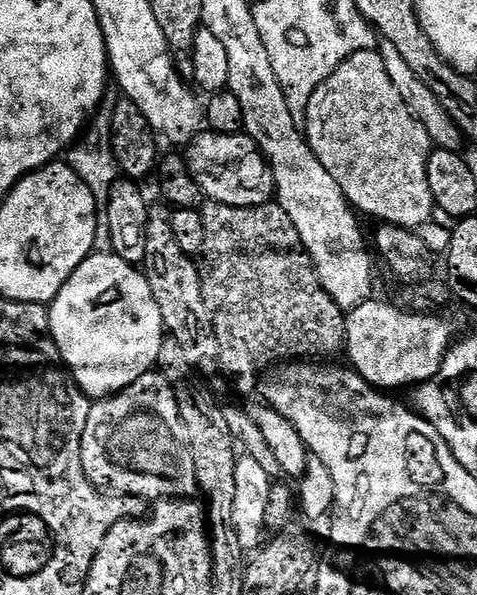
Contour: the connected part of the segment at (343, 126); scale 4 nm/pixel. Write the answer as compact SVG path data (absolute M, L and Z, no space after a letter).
M374 48L361 50L344 59L323 83L316 87L305 104L307 129L305 140L312 154L336 180L347 204L360 214L376 217L376 222L399 225L403 229L418 230L430 219L435 201L429 191L427 159L433 149L431 137L419 120L411 114L405 99L393 87L393 79L385 71L385 63Z

